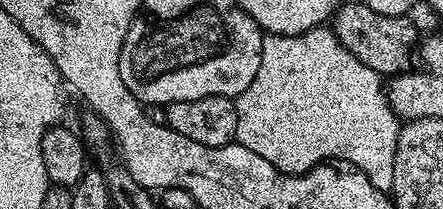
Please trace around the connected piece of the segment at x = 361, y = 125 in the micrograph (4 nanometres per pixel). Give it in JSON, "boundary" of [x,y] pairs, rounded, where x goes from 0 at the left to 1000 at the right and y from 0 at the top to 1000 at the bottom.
{"boundary":[[[745,124],[711,129],[704,148],[691,148],[677,167],[596,163],[594,211],[589,215],[589,316],[580,330],[580,368],[571,368],[562,426],[553,426],[544,450],[528,459],[528,478],[535,522],[530,665],[544,694],[553,694],[553,713],[571,713],[571,732],[598,751],[598,770],[607,770],[607,789],[616,789],[639,833],[684,837],[720,780],[736,780],[749,761],[774,761],[781,780],[795,780],[799,799],[815,809],[824,828],[824,847],[833,847],[833,866],[842,866],[842,885],[851,885],[851,904],[880,919],[887,885],[887,770],[896,732],[896,656],[901,651],[905,574],[874,478],[867,364],[853,359],[842,330],[833,330],[833,311],[806,292],[806,273],[797,273],[797,254],[788,254],[788,234],[779,234],[779,215],[770,215],[770,196],[758,177]]]}

